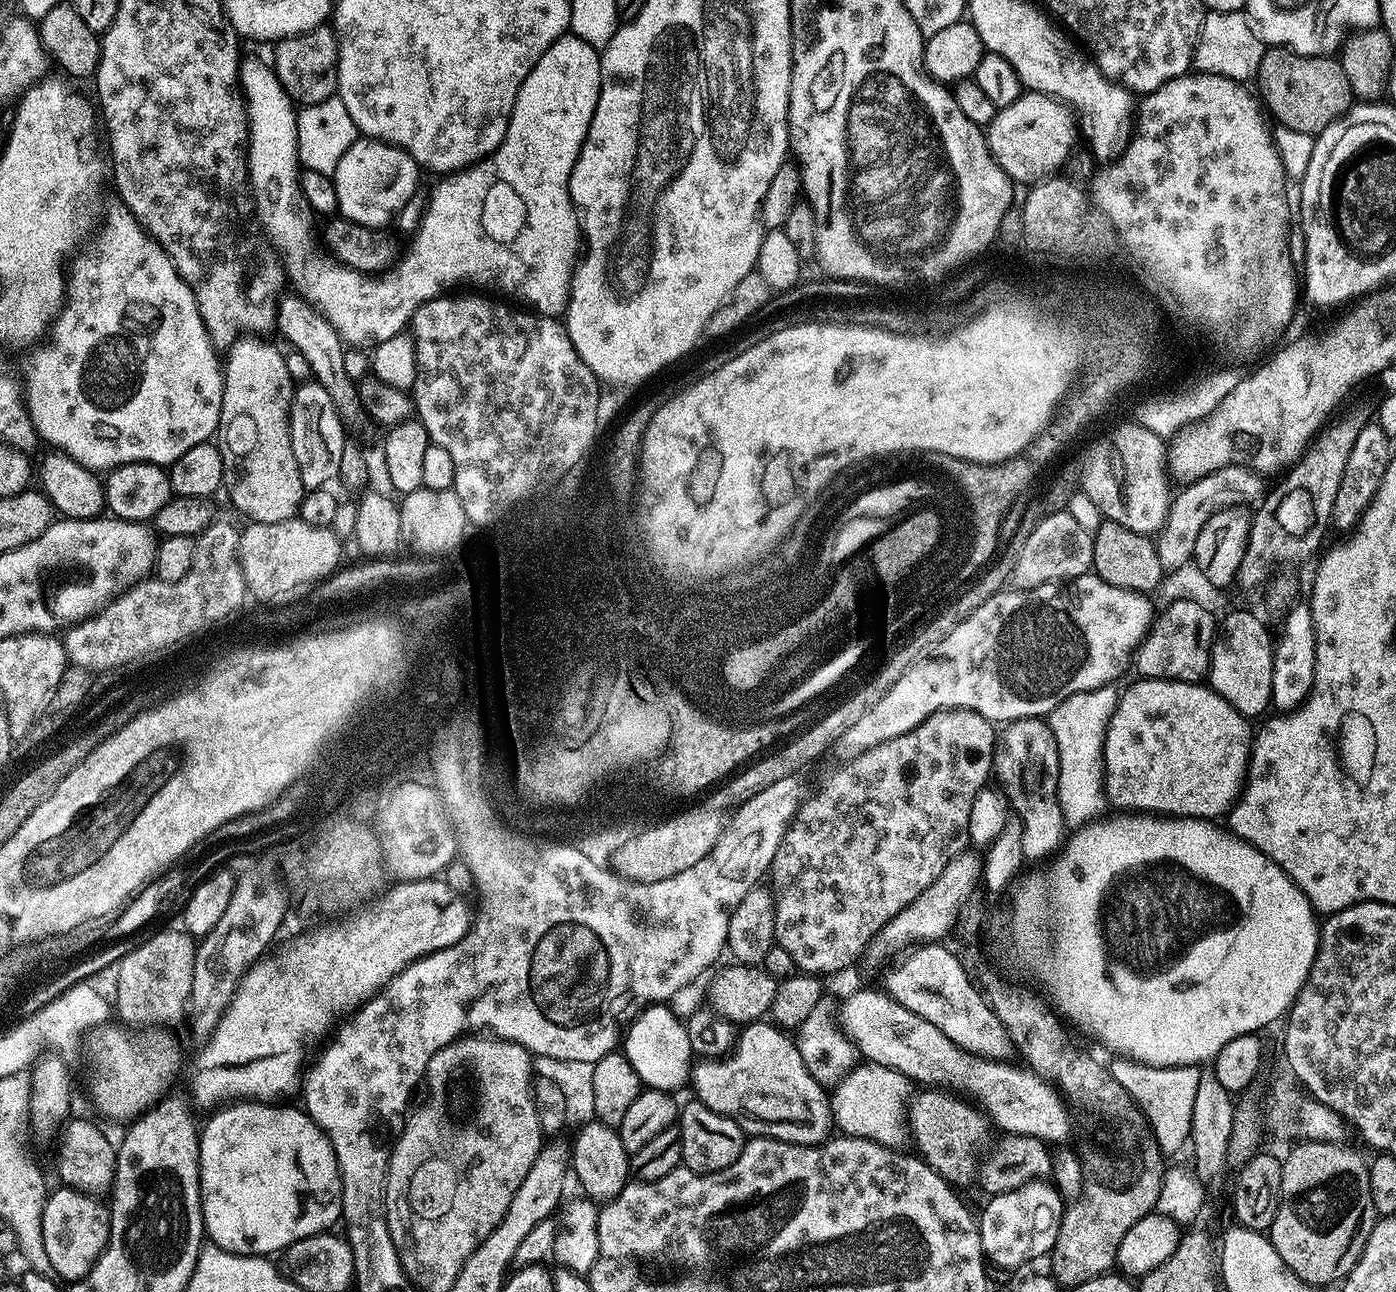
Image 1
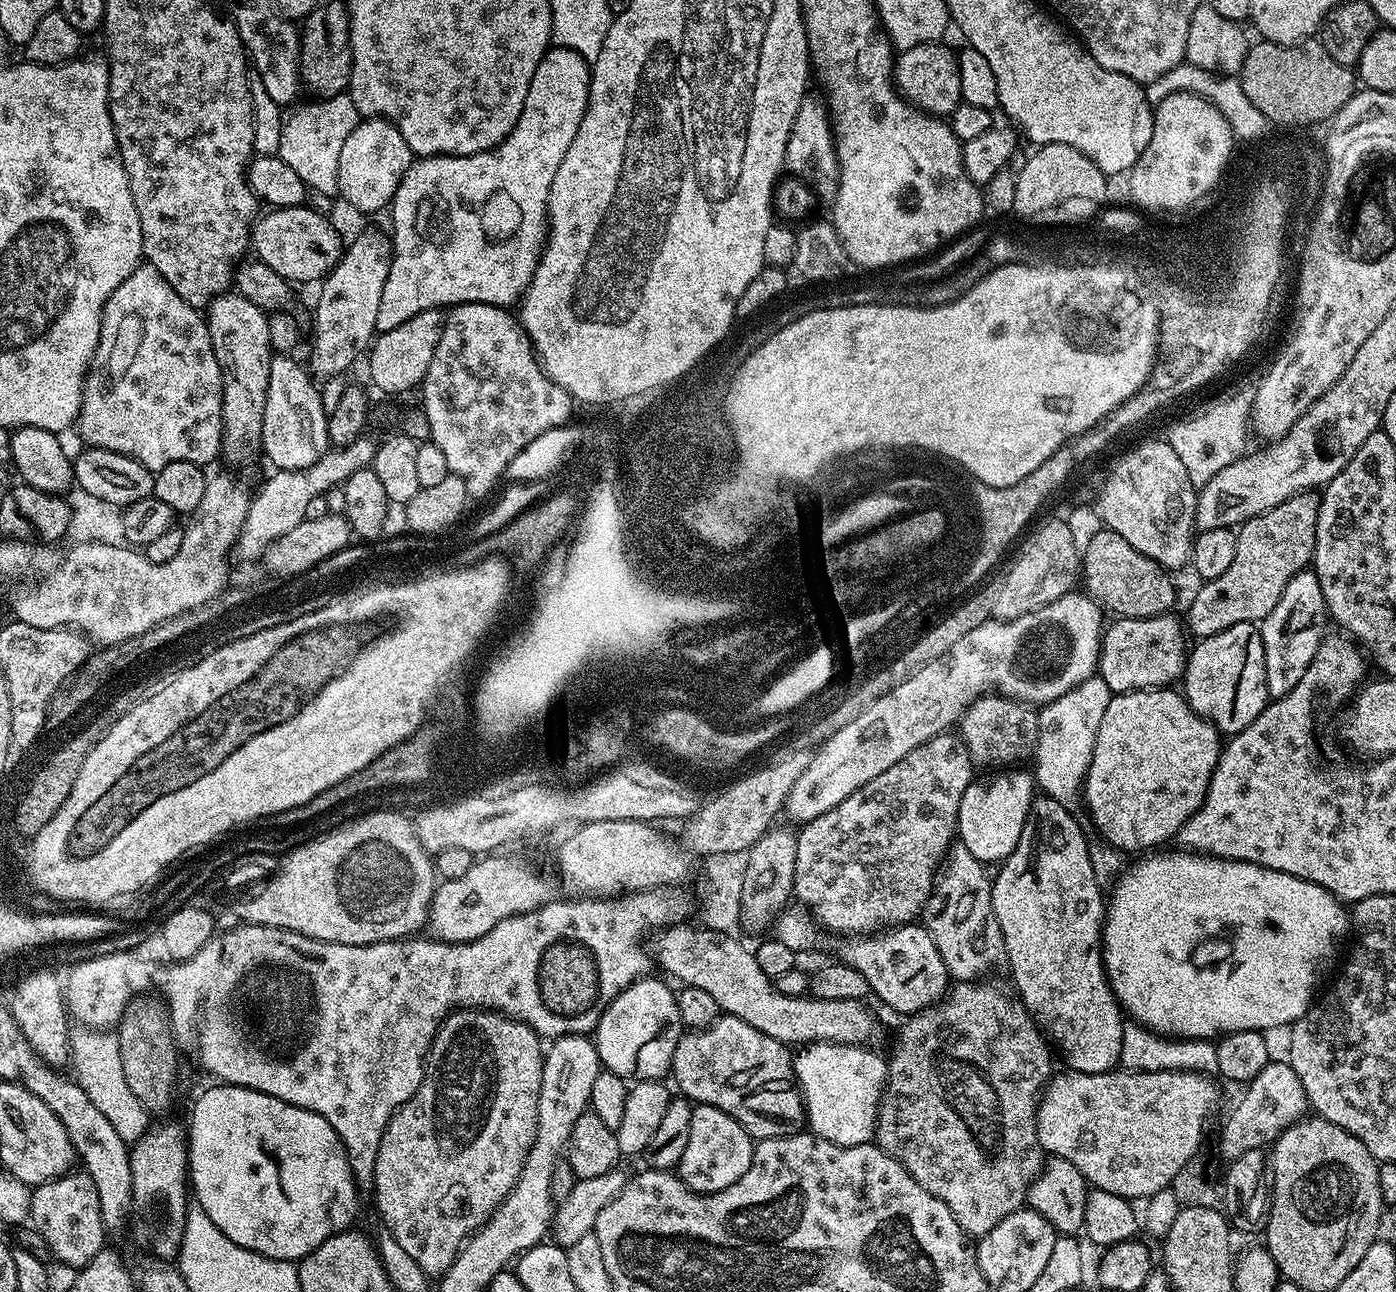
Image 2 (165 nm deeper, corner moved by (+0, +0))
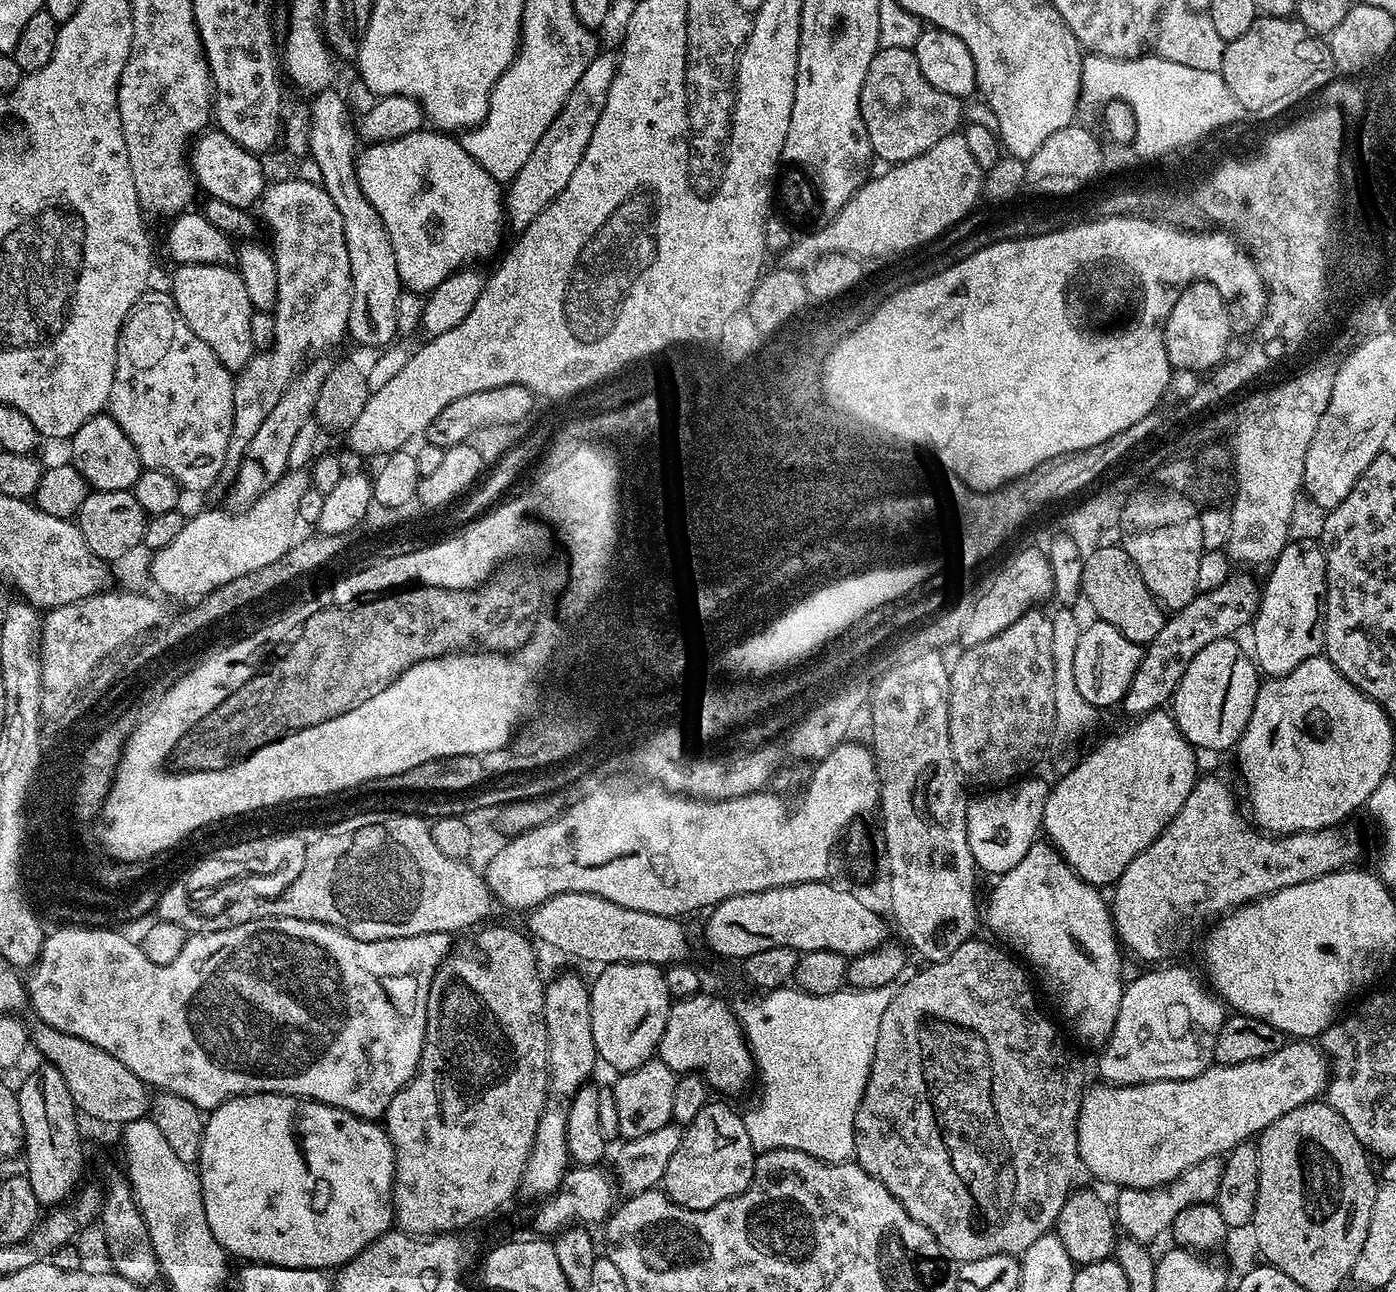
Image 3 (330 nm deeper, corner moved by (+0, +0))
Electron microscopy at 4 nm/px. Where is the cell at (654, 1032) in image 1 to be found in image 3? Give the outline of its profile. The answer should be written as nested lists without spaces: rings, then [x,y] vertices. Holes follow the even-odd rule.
[[[609,964],[599,972],[600,977],[590,984],[590,1018],[596,1055],[623,1074],[657,1055],[674,1001],[666,990],[663,971],[657,965]]]

